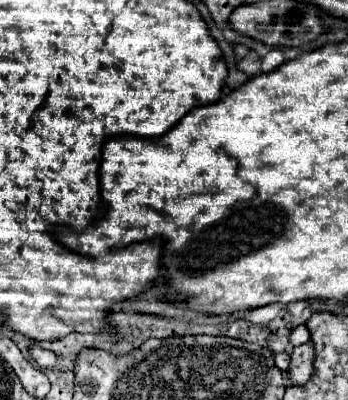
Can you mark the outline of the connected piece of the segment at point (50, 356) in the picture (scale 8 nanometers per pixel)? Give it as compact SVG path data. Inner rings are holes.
M37 344L29 348L29 354L39 366L55 366L57 364L57 356L51 350L45 350L45 348L37 346Z

